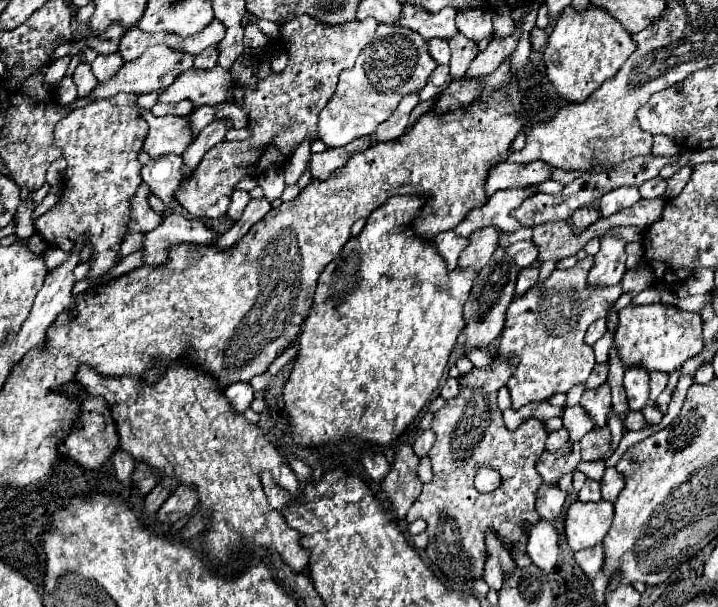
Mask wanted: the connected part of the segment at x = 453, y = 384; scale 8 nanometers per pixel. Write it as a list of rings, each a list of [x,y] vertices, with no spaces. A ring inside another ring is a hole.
[[[447,378],[439,394],[441,394],[445,400],[451,400],[451,398],[457,398],[457,396],[459,396],[459,392],[461,392],[459,378]]]

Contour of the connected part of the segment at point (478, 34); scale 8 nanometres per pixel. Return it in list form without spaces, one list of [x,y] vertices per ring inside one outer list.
[[[459,10],[457,12],[457,28],[463,36],[471,38],[473,42],[493,38],[491,14],[485,10]]]

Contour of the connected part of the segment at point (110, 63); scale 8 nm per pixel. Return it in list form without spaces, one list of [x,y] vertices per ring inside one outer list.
[[[115,52],[115,54],[107,54],[107,56],[97,56],[95,60],[93,60],[93,76],[99,80],[99,82],[103,82],[105,78],[109,78],[109,74],[113,74],[113,70],[117,70],[117,68],[121,68],[121,62],[123,62],[123,58],[121,58],[121,54],[119,52]]]

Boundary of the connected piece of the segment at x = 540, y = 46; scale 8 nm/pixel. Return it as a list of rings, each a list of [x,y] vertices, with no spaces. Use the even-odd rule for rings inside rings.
[[[533,28],[531,32],[531,46],[535,52],[543,52],[547,46],[547,32],[541,28]]]

